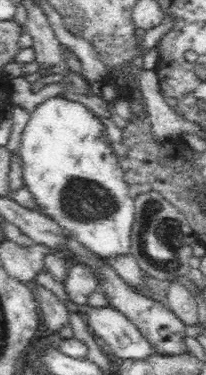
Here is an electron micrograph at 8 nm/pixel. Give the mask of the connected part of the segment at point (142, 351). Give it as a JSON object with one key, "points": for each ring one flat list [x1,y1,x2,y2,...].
{"points":[[112,307,84,309,90,332,102,338,108,348,122,359,145,359,158,355,152,350,147,338,124,316]]}

